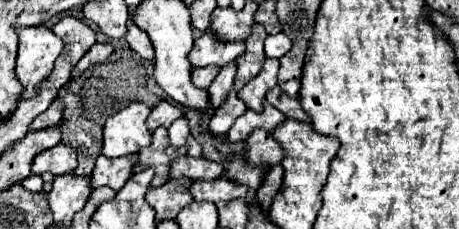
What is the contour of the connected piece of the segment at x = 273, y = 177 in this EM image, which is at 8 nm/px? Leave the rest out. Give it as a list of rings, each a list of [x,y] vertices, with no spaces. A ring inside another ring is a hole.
[[[280,164],[272,166],[270,172],[266,174],[266,180],[264,184],[260,186],[258,190],[258,200],[260,200],[260,208],[264,212],[268,212],[270,204],[272,204],[272,198],[280,192],[280,186],[282,186],[282,176],[284,176],[284,168]]]

